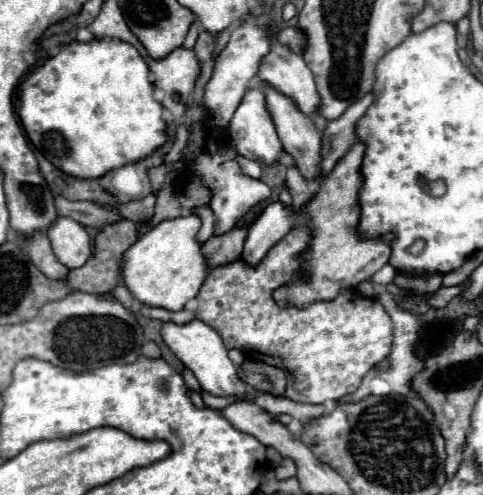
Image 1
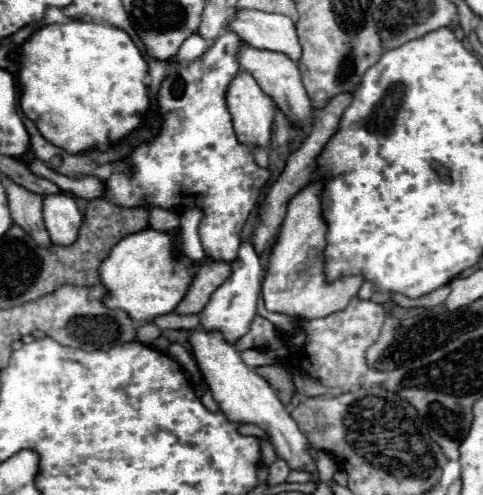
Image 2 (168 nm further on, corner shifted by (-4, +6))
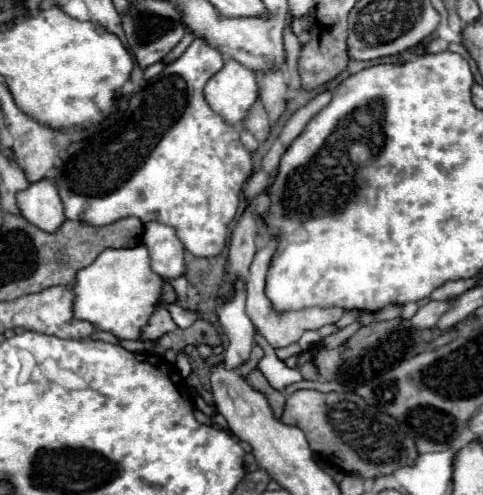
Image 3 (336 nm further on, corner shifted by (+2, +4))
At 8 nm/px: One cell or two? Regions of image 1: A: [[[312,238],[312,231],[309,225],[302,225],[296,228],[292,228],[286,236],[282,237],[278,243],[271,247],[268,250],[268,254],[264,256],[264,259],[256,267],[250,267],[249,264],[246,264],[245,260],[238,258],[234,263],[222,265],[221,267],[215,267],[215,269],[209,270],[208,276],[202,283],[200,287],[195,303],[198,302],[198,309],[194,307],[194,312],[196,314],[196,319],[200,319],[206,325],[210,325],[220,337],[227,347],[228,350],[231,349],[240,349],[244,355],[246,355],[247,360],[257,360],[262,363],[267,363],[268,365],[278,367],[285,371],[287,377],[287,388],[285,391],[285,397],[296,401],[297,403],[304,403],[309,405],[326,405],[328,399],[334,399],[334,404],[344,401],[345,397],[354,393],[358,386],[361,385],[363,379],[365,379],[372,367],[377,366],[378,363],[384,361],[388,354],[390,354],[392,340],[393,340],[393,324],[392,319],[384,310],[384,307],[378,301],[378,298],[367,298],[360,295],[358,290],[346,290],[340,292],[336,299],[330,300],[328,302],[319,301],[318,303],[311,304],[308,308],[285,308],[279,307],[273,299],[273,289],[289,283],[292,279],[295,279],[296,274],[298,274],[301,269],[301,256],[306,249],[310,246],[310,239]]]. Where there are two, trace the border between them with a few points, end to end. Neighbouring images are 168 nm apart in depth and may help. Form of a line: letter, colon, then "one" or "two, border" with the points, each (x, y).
A: one

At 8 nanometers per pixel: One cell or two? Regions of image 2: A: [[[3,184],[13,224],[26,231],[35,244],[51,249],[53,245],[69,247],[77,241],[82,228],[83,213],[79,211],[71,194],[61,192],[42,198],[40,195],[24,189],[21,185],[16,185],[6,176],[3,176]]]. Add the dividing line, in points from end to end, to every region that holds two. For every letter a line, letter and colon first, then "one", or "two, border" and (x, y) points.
A: two, border (43, 198), (42, 217), (45, 229), (53, 244)

